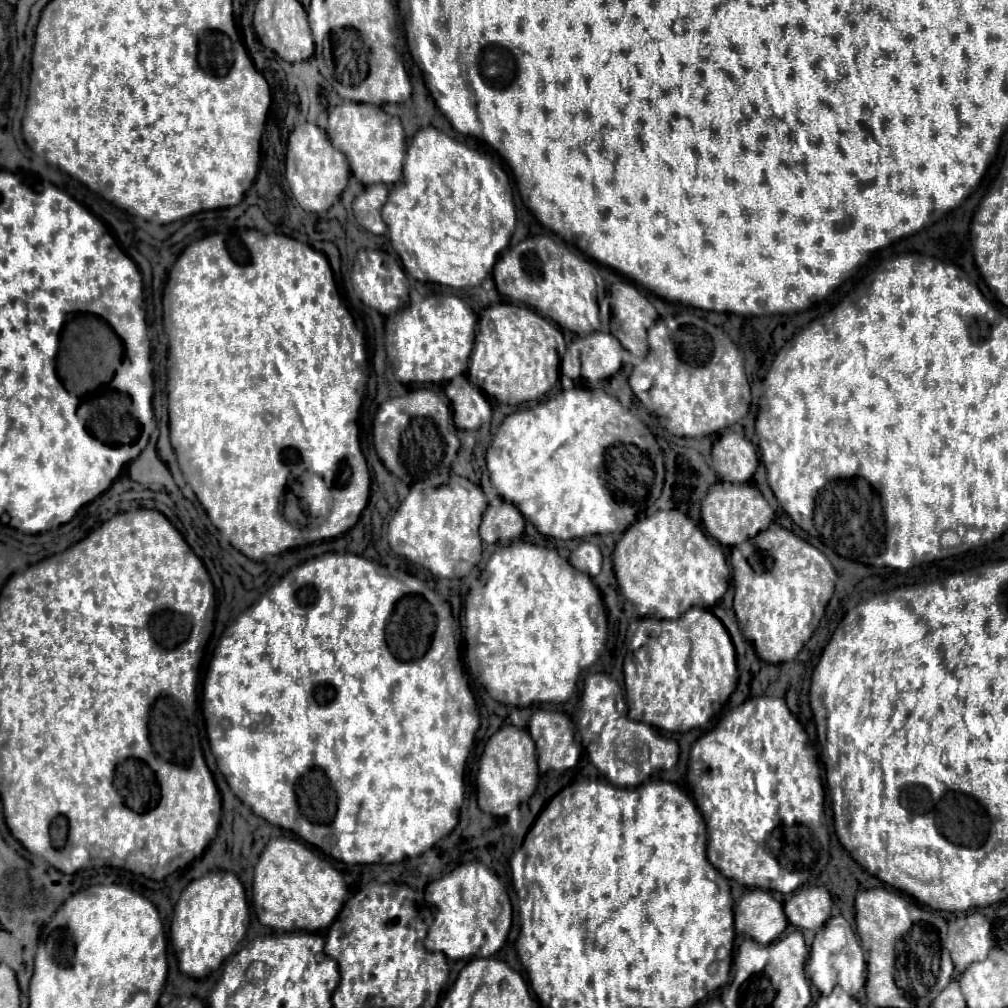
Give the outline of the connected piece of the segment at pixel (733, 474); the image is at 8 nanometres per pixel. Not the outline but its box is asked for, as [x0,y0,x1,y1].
[713,432,759,482]

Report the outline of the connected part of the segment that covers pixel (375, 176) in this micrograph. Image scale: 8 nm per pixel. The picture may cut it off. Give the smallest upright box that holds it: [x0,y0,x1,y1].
[327,100,405,184]

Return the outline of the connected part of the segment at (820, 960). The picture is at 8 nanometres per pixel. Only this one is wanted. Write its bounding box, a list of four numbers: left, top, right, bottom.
[805,914,867,996]

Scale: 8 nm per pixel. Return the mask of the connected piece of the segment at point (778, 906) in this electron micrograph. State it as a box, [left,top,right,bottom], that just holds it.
[735,890,785,944]

